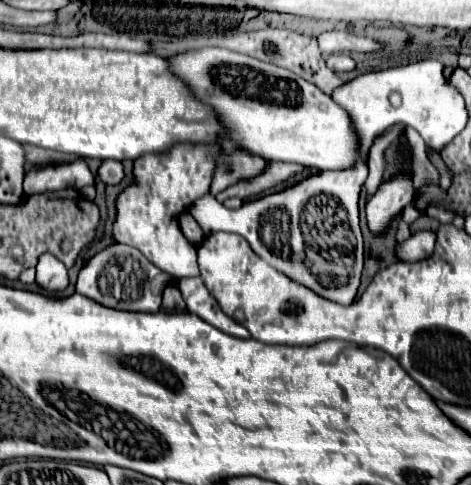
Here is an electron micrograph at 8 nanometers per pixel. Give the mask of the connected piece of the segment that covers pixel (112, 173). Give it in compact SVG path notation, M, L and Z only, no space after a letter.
M104 160L102 166L98 168L98 178L104 184L118 184L124 178L122 162L118 162L118 160Z

